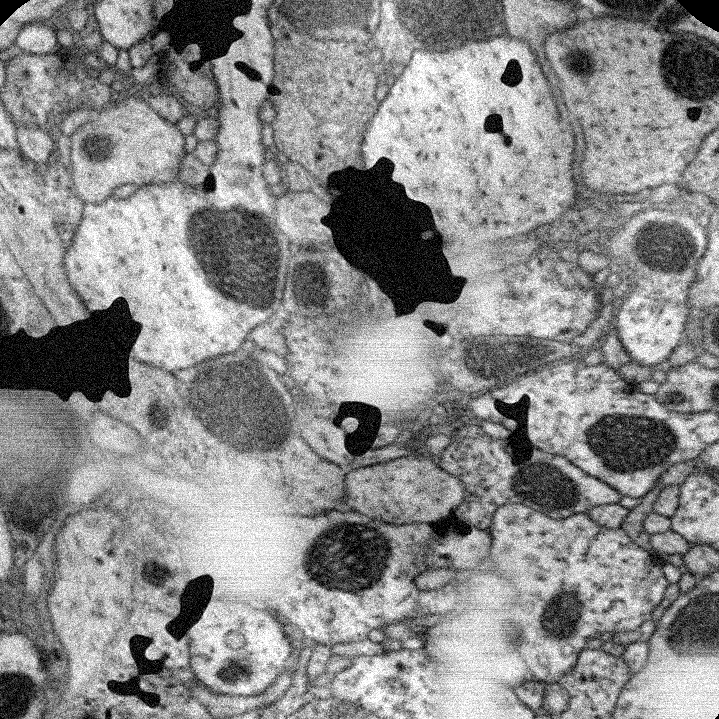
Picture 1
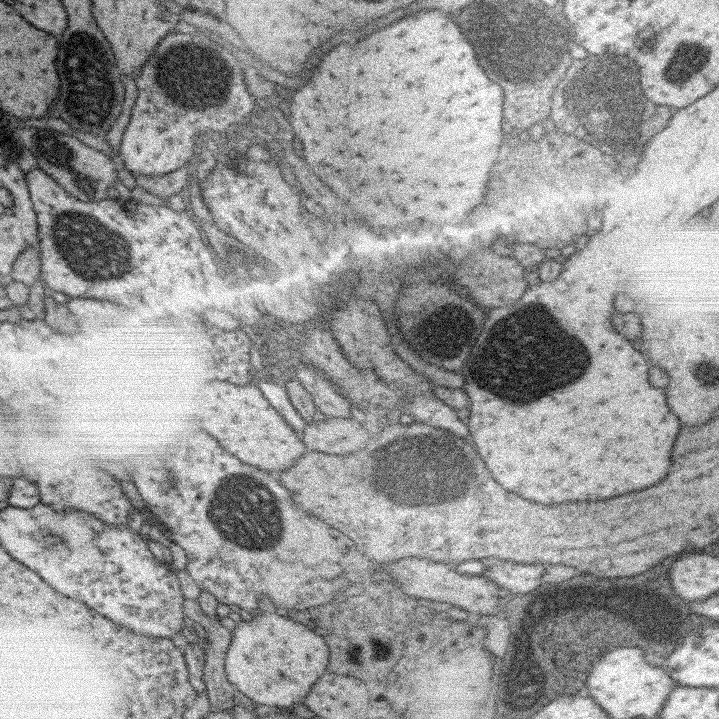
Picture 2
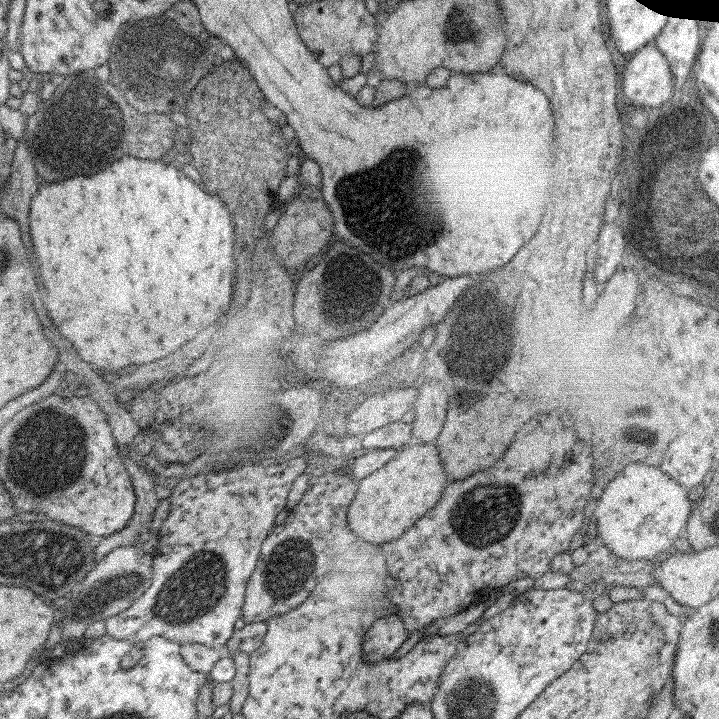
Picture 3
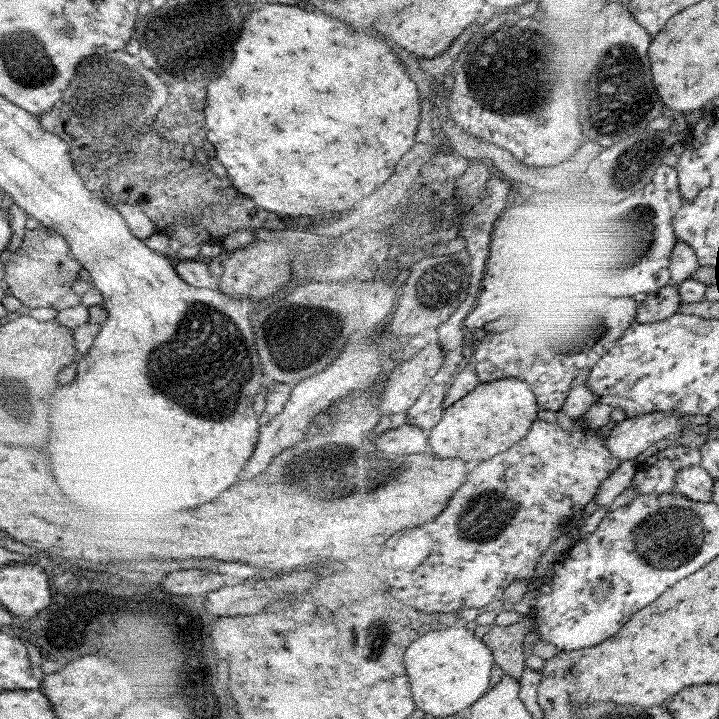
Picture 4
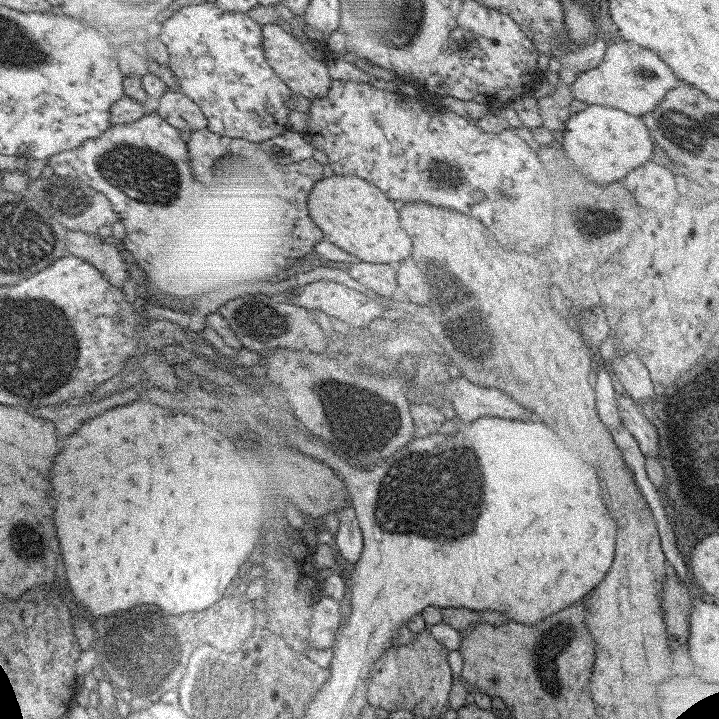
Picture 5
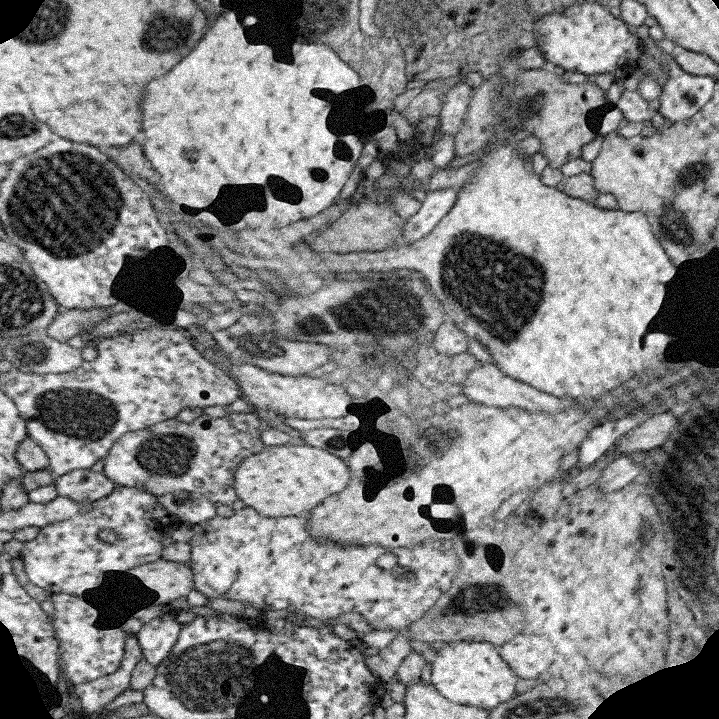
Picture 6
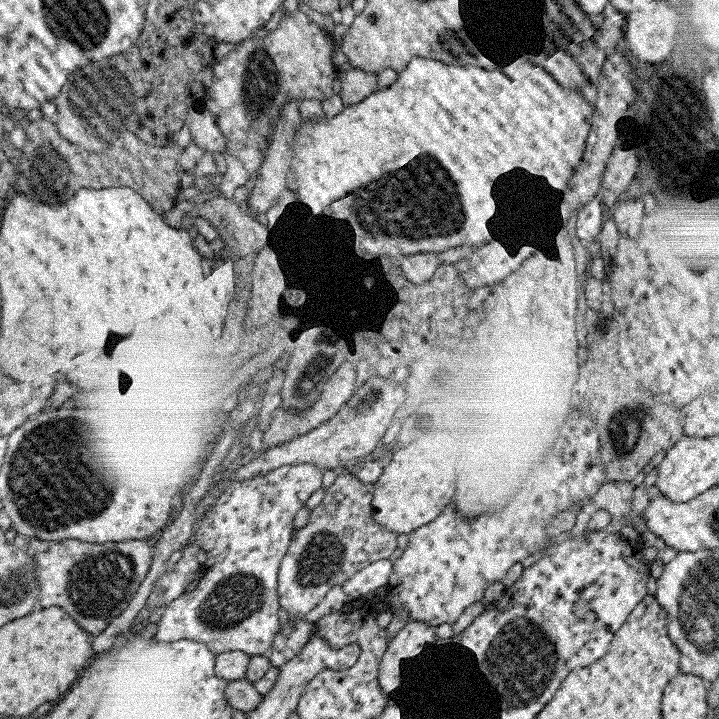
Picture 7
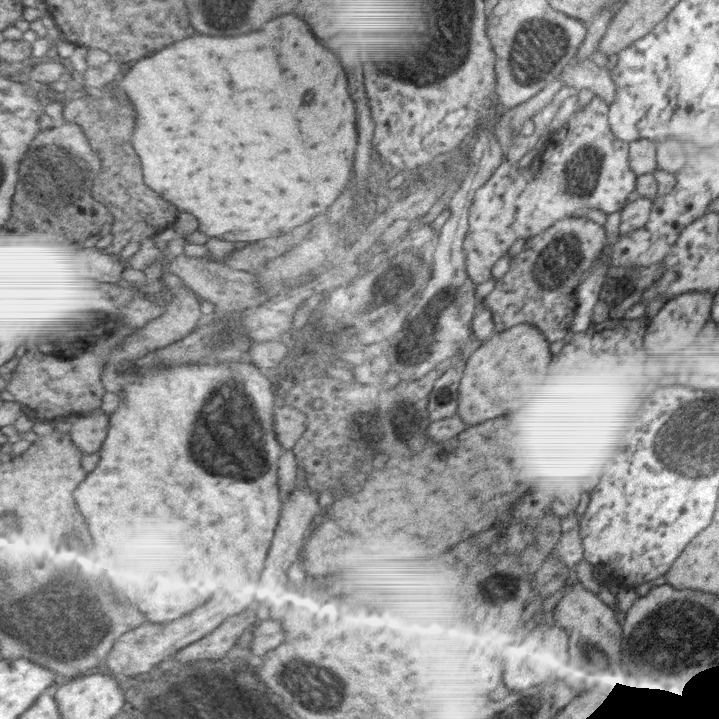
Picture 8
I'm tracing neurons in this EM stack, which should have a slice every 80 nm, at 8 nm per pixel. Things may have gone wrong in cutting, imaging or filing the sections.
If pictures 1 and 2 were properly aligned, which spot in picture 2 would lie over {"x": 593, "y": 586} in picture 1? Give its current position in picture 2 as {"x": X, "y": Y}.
{"x": 42, "y": 374}

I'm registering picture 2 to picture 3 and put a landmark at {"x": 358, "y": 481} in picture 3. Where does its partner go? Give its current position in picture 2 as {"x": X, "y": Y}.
{"x": 249, "y": 381}

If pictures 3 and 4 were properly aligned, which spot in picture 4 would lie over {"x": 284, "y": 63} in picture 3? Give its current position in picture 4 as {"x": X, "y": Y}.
{"x": 84, "y": 224}

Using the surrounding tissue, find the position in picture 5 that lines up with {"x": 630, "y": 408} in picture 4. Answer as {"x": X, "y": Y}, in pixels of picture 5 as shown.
{"x": 286, "y": 93}

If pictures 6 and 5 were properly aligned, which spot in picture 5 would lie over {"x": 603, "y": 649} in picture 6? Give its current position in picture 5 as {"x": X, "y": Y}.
{"x": 713, "y": 229}

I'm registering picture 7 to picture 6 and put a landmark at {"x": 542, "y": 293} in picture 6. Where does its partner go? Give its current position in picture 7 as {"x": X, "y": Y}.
{"x": 441, "y": 169}

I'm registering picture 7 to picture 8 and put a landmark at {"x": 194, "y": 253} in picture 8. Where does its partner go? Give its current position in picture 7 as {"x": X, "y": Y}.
{"x": 205, "y": 223}

